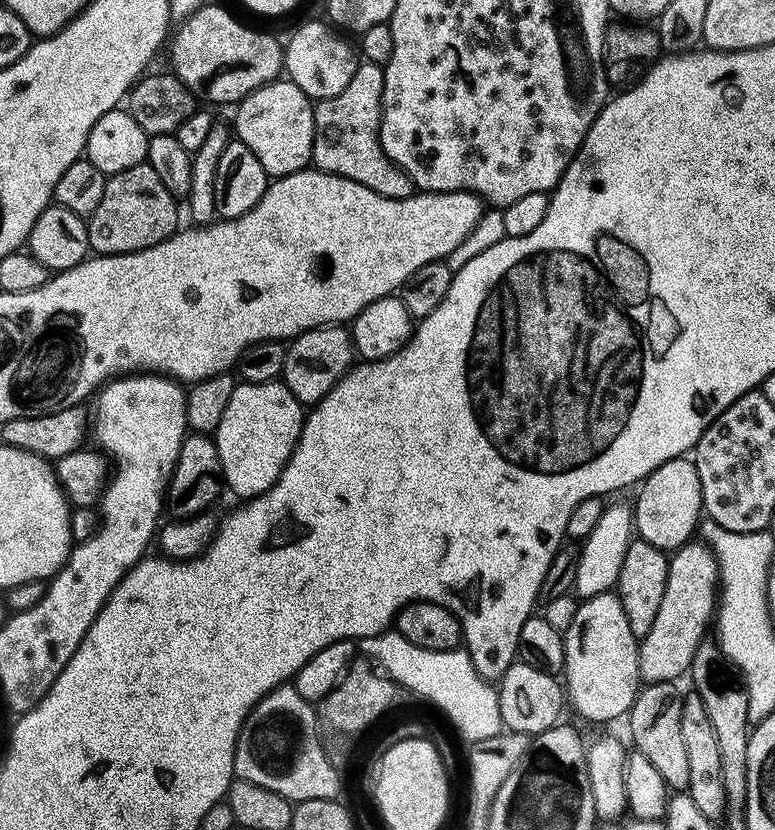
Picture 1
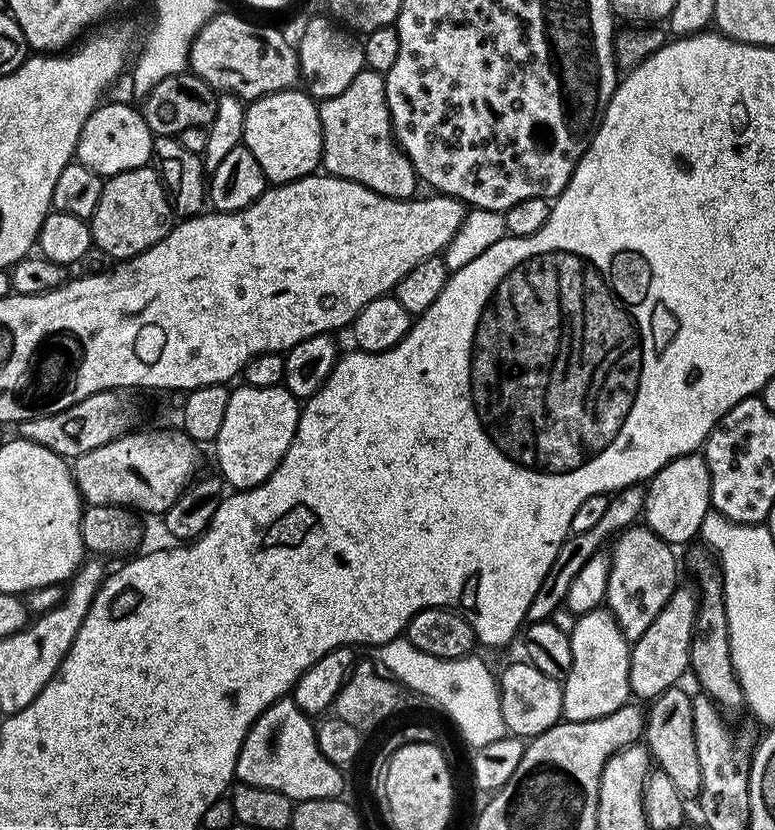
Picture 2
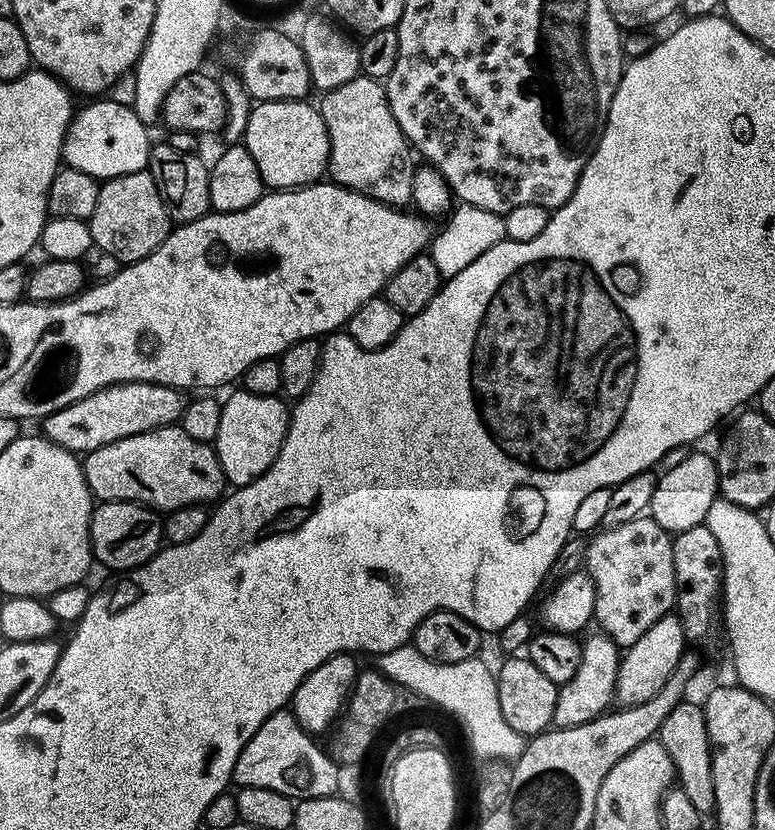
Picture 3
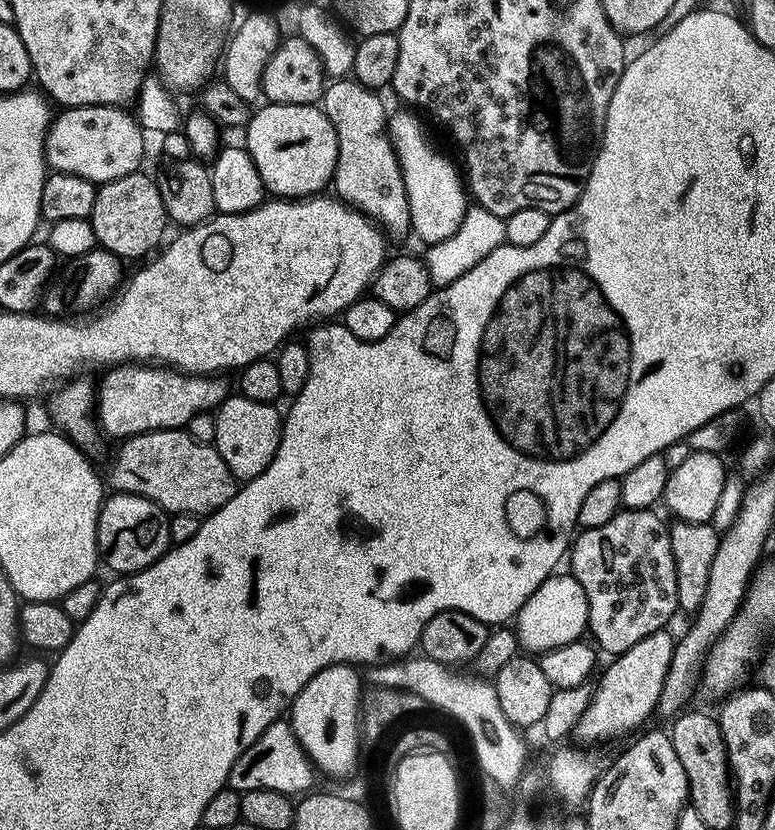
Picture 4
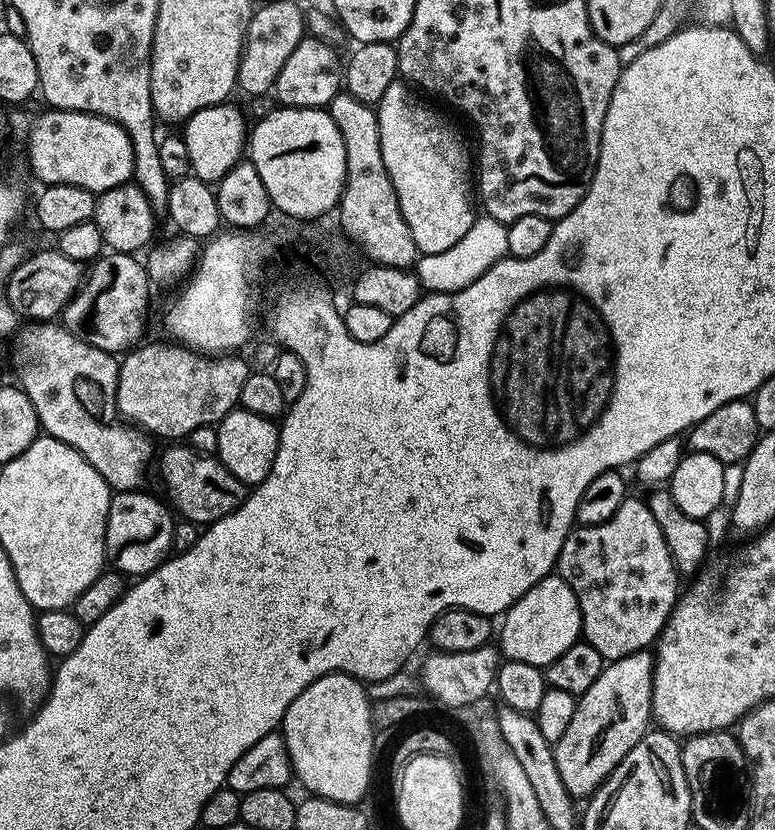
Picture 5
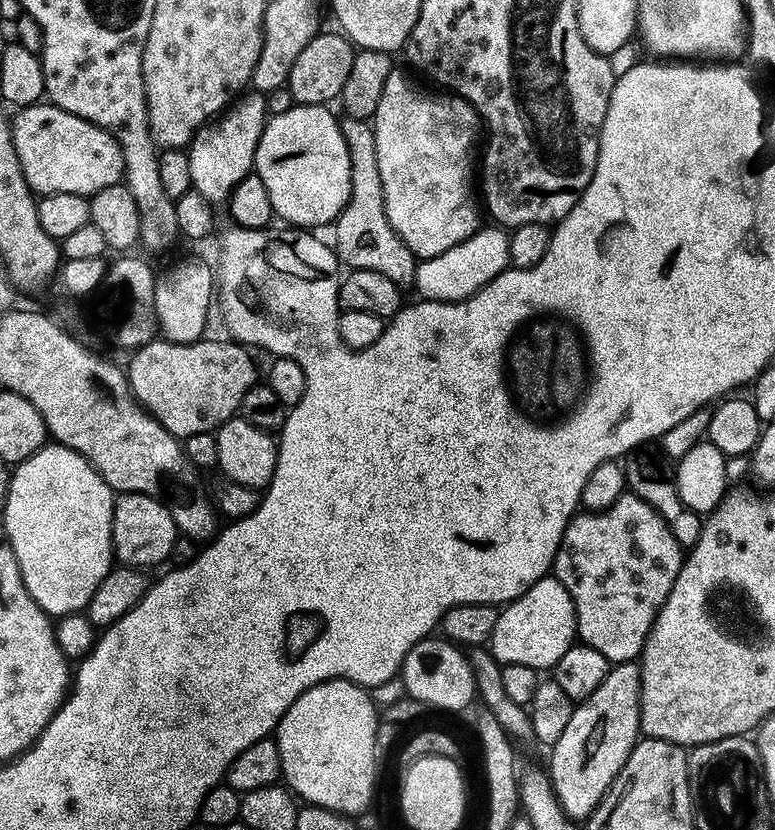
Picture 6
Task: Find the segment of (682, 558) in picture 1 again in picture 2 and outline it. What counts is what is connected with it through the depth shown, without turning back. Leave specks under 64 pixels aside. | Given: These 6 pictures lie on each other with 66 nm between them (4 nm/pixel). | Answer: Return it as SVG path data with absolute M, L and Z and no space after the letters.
M677 587L676 592L662 606L658 618L650 622L650 627L642 638L631 645L630 678L628 686L633 697L641 696L644 702L651 702L663 694L668 688L677 687L681 683L680 675L689 671L690 642L696 630L696 605L698 596L691 587Z

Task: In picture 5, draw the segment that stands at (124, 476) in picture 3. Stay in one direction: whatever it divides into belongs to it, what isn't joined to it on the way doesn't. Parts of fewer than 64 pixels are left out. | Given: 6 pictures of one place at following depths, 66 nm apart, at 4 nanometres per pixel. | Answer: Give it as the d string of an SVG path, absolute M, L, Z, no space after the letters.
M172 442L165 448L168 449L158 456L160 480L168 491L167 499L171 507L177 513L180 511L180 516L185 521L191 521L197 526L207 526L238 510L238 506L242 506L242 502L247 500L249 485L234 478L234 474L230 474L230 470L226 470L226 466L215 455L198 454L184 442Z

